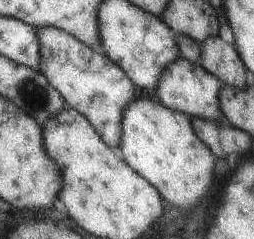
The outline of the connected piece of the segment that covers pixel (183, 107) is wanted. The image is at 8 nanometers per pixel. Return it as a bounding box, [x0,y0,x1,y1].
[155,57,225,121]

